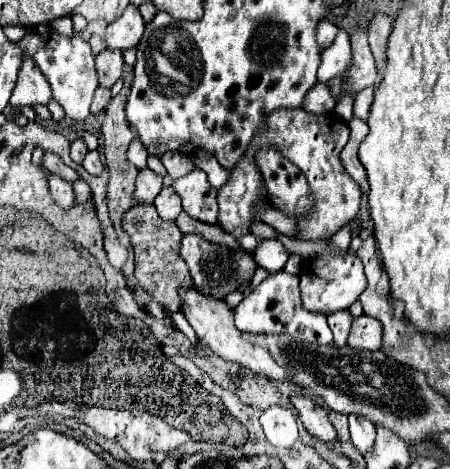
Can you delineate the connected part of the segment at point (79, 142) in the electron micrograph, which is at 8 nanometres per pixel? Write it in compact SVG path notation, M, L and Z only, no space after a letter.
M76 138L76 140L72 142L72 146L70 146L70 158L72 158L74 162L82 164L86 150L88 150L88 148L86 148L86 142L84 142L82 138Z

